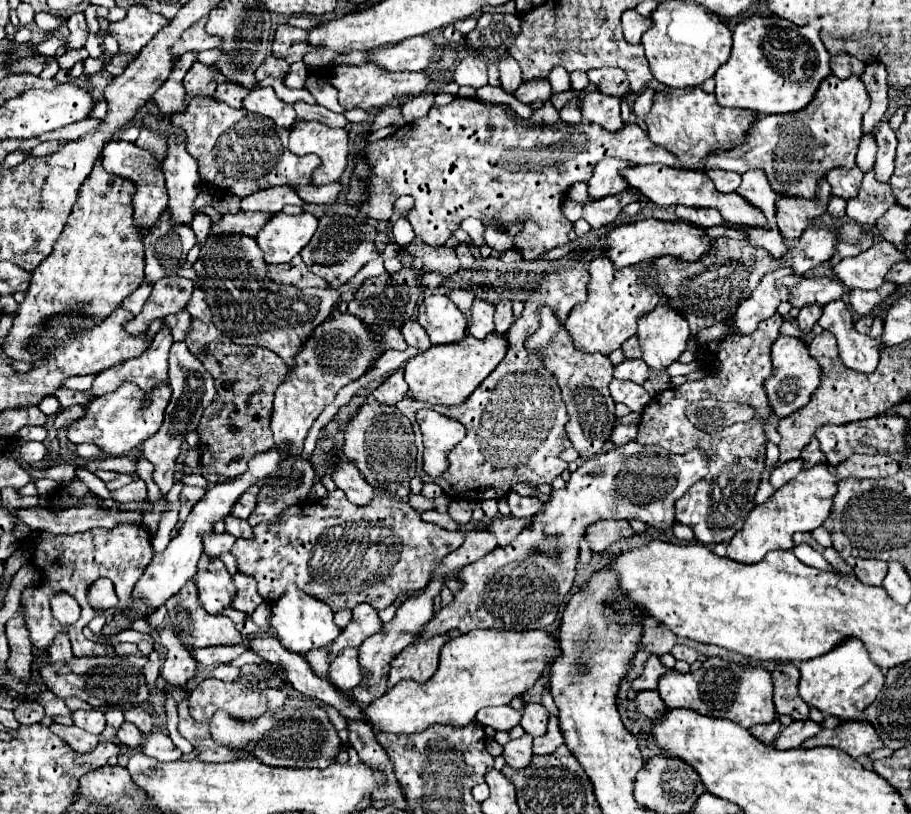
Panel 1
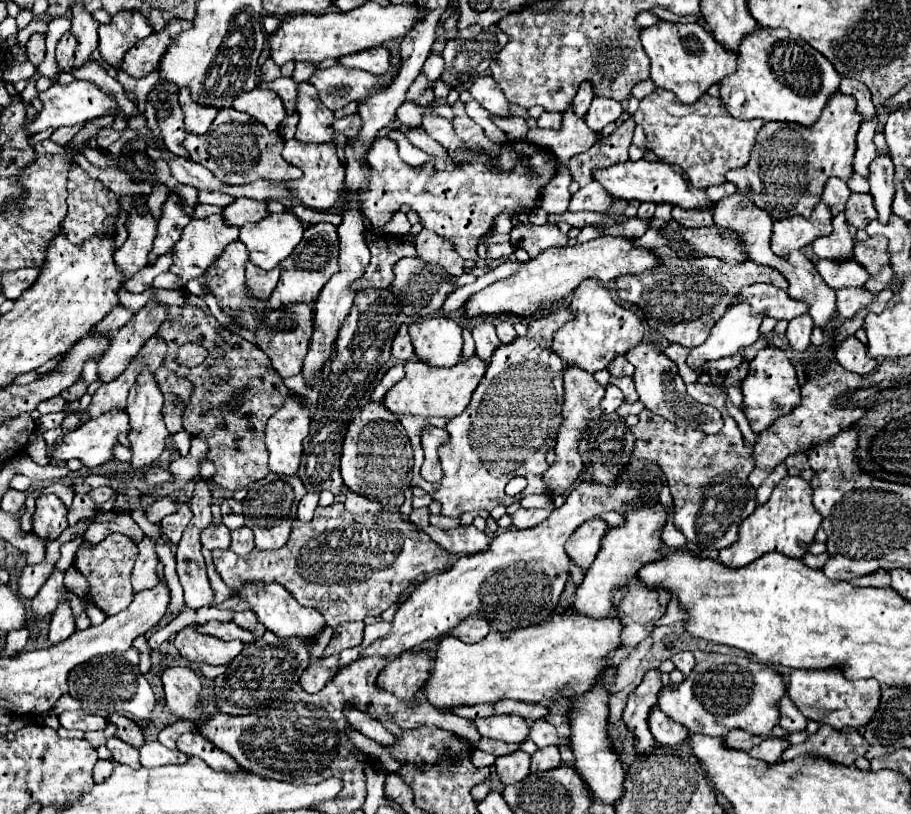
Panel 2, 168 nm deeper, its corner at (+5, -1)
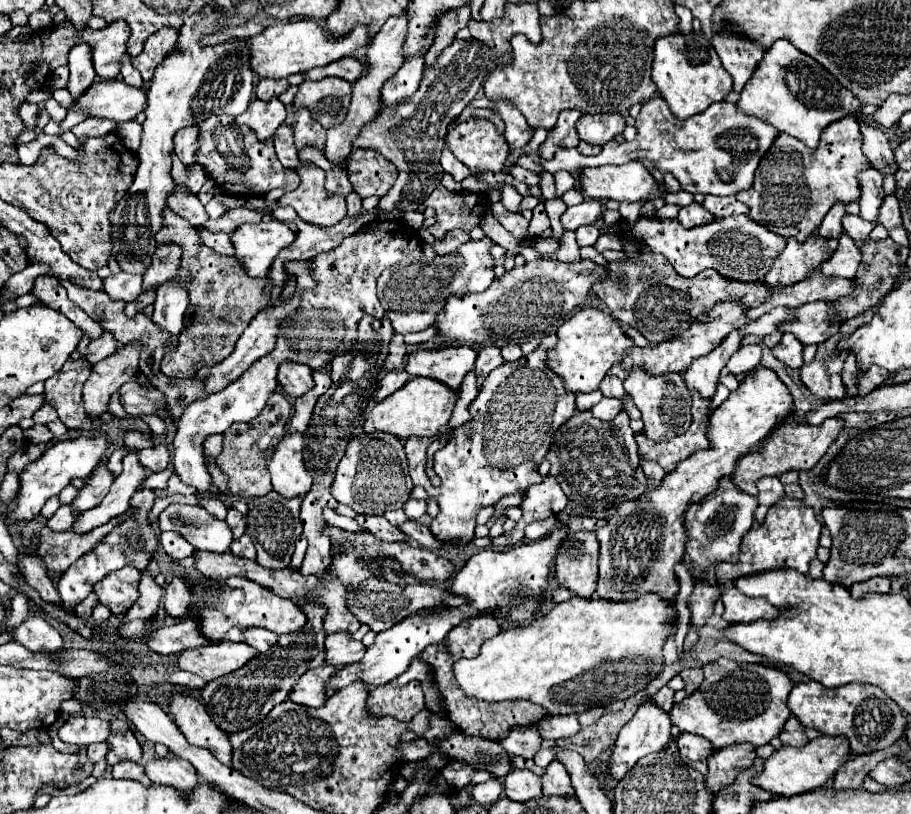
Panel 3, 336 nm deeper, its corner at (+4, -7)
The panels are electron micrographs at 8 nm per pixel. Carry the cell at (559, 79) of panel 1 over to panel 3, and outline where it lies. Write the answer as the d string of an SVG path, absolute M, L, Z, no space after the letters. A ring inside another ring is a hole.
M655 95L644 103L635 120L635 141L609 141L595 157L585 157L577 149L559 147L557 155L553 155L551 161L541 163L543 169L549 173L555 173L559 169L579 173L587 167L623 165L637 159L649 159L659 171L673 173L681 183L683 191L689 191L693 195L735 195L753 185L753 173L761 157L767 153L773 139L779 135L779 131L769 123L763 123L751 115L743 115L735 109L733 103L725 101L713 103L703 113L681 121L671 113L667 101Z

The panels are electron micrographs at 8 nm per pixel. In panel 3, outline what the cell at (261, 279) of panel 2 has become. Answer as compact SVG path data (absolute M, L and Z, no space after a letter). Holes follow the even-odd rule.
M169 207L165 209L157 243L181 245L183 275L187 271L193 275L193 281L187 287L189 307L183 317L183 331L179 335L177 347L163 357L161 371L169 377L193 377L197 367L213 367L231 355L249 321L265 307L265 287L269 287L269 277L253 279L245 275L245 269L237 263L237 259L217 255L213 249L209 249L199 239L197 231Z

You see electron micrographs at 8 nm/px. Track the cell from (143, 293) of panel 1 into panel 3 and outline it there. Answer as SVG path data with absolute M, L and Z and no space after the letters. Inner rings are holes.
M103 331L103 335L99 339L91 339L91 343L87 347L87 361L91 365L95 365L101 359L109 357L111 353L115 353L117 347L119 347L117 339L113 339L113 335L109 335L109 331Z

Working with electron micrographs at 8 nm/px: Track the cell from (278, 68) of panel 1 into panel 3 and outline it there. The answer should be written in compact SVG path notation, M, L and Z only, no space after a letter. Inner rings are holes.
M293 103L285 105L287 109L287 119L285 123L289 123L289 127L293 127L293 135L295 135L295 147L303 149L305 145L317 145L319 149L325 149L325 133L327 129L321 127L321 123L317 123L307 107L295 107Z

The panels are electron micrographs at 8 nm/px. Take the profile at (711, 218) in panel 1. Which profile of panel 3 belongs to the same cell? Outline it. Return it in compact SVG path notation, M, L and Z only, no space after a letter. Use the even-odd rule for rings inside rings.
M691 203L687 207L681 207L679 215L677 215L677 221L685 227L685 229L691 229L691 227L699 227L699 225L707 225L709 221L713 221L713 215L709 215L709 211L705 211L699 203Z

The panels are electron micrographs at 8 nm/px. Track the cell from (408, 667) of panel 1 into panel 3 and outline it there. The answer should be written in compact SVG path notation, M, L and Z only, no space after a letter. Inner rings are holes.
M409 681L403 687L397 687L395 683L387 683L385 687L373 687L369 691L367 703L371 715L391 715L399 721L411 721L413 715L425 709L419 681Z

